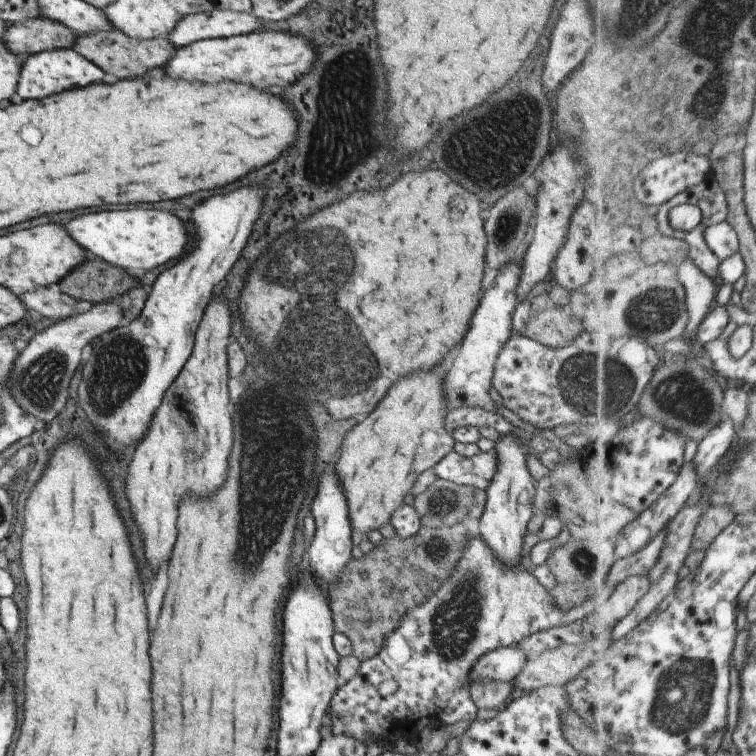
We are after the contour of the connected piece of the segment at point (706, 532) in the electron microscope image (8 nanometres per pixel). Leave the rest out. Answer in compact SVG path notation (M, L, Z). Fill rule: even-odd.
M727 504L712 506L700 521L693 542L693 550L710 549L712 543L736 520L736 517L733 506Z

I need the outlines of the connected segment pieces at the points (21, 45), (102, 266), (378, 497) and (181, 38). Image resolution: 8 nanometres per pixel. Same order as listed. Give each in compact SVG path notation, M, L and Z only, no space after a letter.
M40 16L9 25L2 36L4 44L20 57L42 51L72 49L77 38L74 32L61 22Z
M89 257L58 285L64 294L78 301L88 300L97 304L112 302L136 288L135 278L129 276L122 267Z
M438 364L428 372L420 370L400 378L392 384L392 388L376 406L376 410L346 434L346 440L335 458L334 466L341 478L354 532L359 530L367 534L370 530L379 529L383 524L390 522L395 510L404 504L404 498L420 474L438 464L440 459L453 449L455 438L445 427L445 418L451 408L447 392L444 392L444 376L446 370Z
M214 8L206 13L184 17L167 38L179 48L202 39L219 39L260 31L264 23L253 12Z

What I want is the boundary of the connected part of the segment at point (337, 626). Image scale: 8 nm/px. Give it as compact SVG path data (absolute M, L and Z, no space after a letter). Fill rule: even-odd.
M465 521L458 525L441 526L438 529L421 526L420 530L408 539L395 536L390 540L383 537L381 543L378 543L370 553L364 553L361 559L351 557L348 560L336 580L329 583L327 594L334 630L345 634L352 641L353 655L358 660L373 657L380 650L383 638L399 627L401 618L406 612L427 601L435 593L443 583L442 578L450 576L467 540L476 534L478 534L476 524ZM355 602L363 604L360 608L354 608Z

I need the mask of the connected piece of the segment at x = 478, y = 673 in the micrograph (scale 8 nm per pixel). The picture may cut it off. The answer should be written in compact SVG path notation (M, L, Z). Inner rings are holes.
M519 646L500 647L482 655L473 665L469 672L468 688L470 681L502 681L509 683L524 668L529 657L528 652L524 652Z

